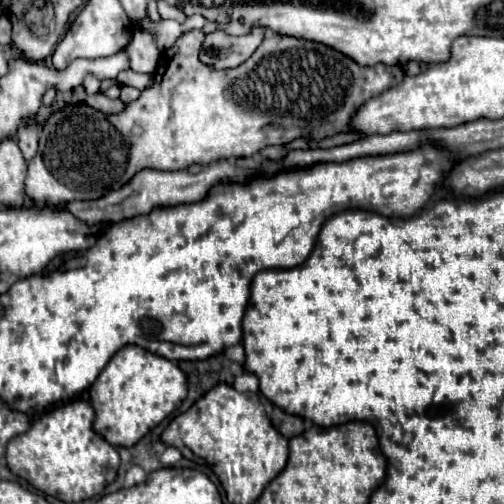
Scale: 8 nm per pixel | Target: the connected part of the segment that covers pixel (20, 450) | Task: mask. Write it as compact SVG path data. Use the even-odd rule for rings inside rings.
M82 399L66 403L62 407L56 407L56 409L48 411L48 413L40 415L26 433L16 435L8 443L8 447L6 447L6 463L8 463L10 471L14 475L30 481L42 493L58 497L58 499L62 499L66 503L90 499L90 497L102 493L104 487L106 487L106 475L102 473L102 467L110 465L112 467L112 477L114 477L114 473L116 473L116 469L120 465L120 455L118 455L114 445L110 445L106 439L96 435L96 431L92 429L92 421L94 421L94 407L92 407L92 403L82 401Z

